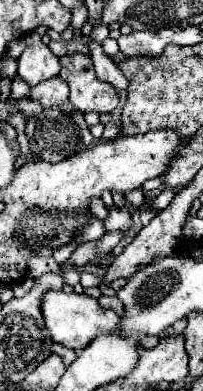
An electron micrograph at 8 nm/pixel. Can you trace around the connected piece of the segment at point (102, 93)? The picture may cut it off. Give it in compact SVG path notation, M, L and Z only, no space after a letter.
M70 54L60 58L62 70L60 78L70 88L70 102L82 112L96 112L96 114L110 114L118 106L116 90L100 82L94 74L94 66L90 56L86 54Z

